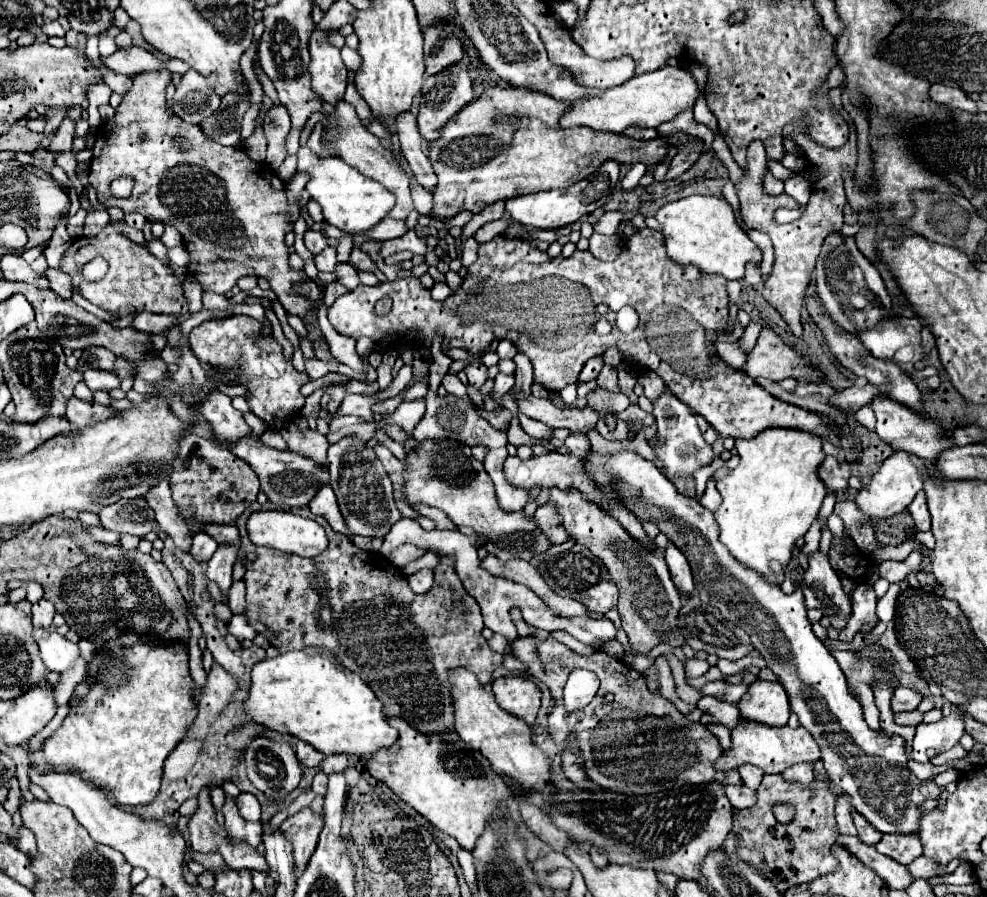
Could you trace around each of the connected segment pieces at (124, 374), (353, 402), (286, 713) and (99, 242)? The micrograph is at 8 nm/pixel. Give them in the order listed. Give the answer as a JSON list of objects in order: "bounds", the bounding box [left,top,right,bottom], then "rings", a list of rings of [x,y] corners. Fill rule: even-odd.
[{"bounds":[115,356,135,378],"rings":[[[117,356],[117,360],[115,360],[115,374],[119,378],[135,378],[135,364],[131,364],[123,356]]]},{"bounds":[337,394,377,422],"rings":[[[347,394],[347,398],[343,398],[341,408],[337,410],[337,414],[345,416],[345,414],[353,414],[353,416],[361,416],[367,422],[373,420],[373,412],[371,412],[371,404],[377,402],[375,396],[363,396],[363,394]]]},{"bounds":[245,648,397,758],"rings":[[[323,648],[287,652],[287,654],[279,654],[277,658],[265,658],[257,662],[251,670],[251,688],[245,700],[245,716],[247,722],[305,740],[325,756],[355,754],[355,756],[369,758],[377,750],[389,748],[397,740],[397,730],[387,724],[387,718],[381,712],[379,698],[371,692],[371,688],[353,672],[341,668],[335,656],[331,656]]]},{"bounds":[61,224,189,318],"rings":[[[107,224],[97,236],[85,238],[79,244],[73,244],[61,262],[61,270],[71,274],[73,284],[81,290],[81,296],[85,296],[91,304],[99,306],[101,310],[115,314],[117,318],[129,316],[133,312],[145,312],[145,310],[157,312],[157,314],[179,314],[179,316],[189,312],[187,298],[183,294],[183,284],[175,276],[175,270],[169,264],[157,260],[145,246],[137,246],[135,242],[121,236],[111,224]],[[97,256],[107,260],[109,270],[105,278],[87,282],[81,276],[81,270],[89,260]]]}]

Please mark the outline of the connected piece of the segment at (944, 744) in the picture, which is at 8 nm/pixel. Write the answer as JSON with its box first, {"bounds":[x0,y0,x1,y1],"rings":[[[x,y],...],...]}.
{"bounds":[911,708,963,762],"rings":[[[955,708],[949,716],[933,724],[919,724],[913,740],[911,758],[917,762],[929,762],[931,752],[943,752],[953,748],[963,736],[963,712]]]}

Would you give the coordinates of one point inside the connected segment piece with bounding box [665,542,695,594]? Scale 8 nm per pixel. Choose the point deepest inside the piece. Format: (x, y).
(680, 570)

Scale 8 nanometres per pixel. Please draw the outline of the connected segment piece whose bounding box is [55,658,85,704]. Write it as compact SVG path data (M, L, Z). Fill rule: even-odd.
M81 658L75 660L75 664L71 666L71 670L67 670L61 678L59 678L59 684L55 686L55 700L57 704L67 704L75 686L85 678L85 662Z

